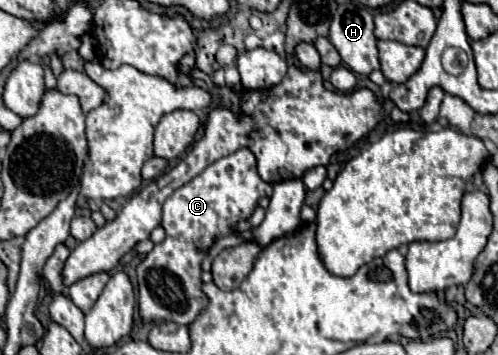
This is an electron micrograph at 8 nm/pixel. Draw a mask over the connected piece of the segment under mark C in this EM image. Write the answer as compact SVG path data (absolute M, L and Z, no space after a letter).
M238 149L236 153L230 153L228 157L214 161L192 181L176 189L162 207L162 229L166 233L164 241L154 245L154 249L136 267L140 319L144 323L154 323L154 325L160 323L190 325L208 307L208 297L202 291L202 261L206 257L206 249L210 249L212 243L220 237L236 235L238 233L236 223L250 219L260 197L270 197L270 195L272 195L272 185L260 179L256 171L256 157L250 149Z

